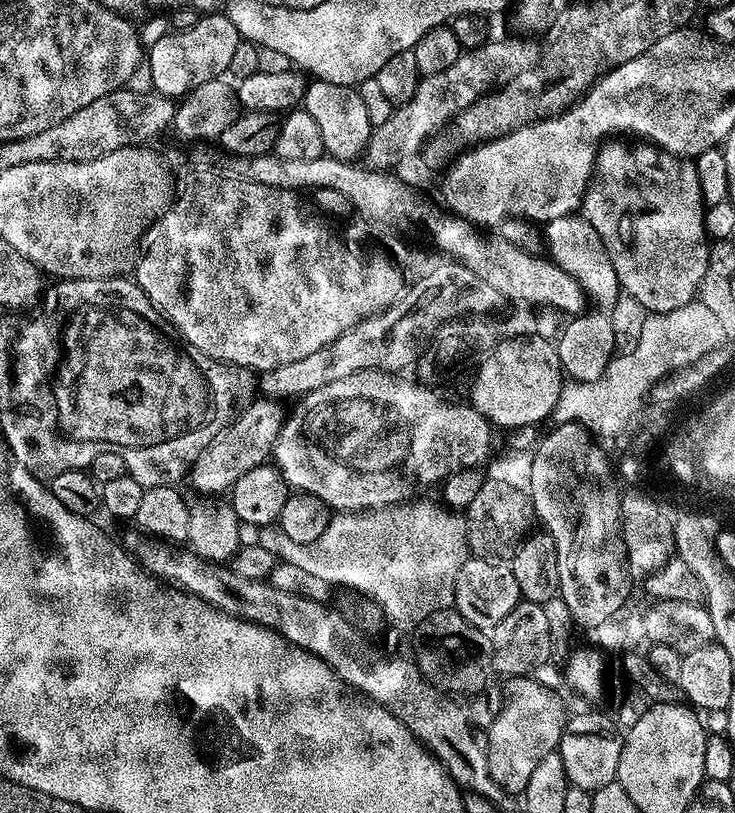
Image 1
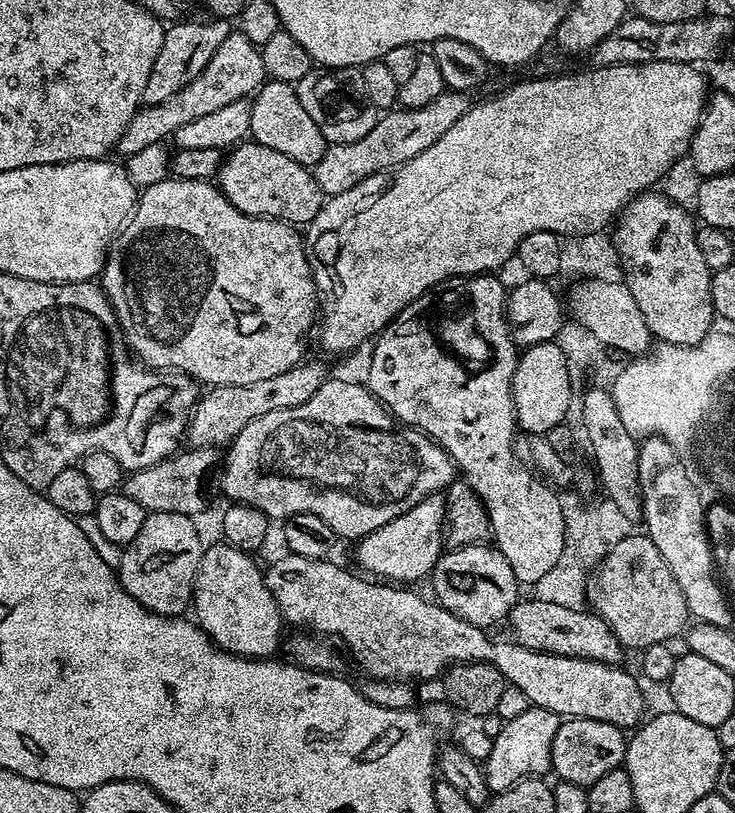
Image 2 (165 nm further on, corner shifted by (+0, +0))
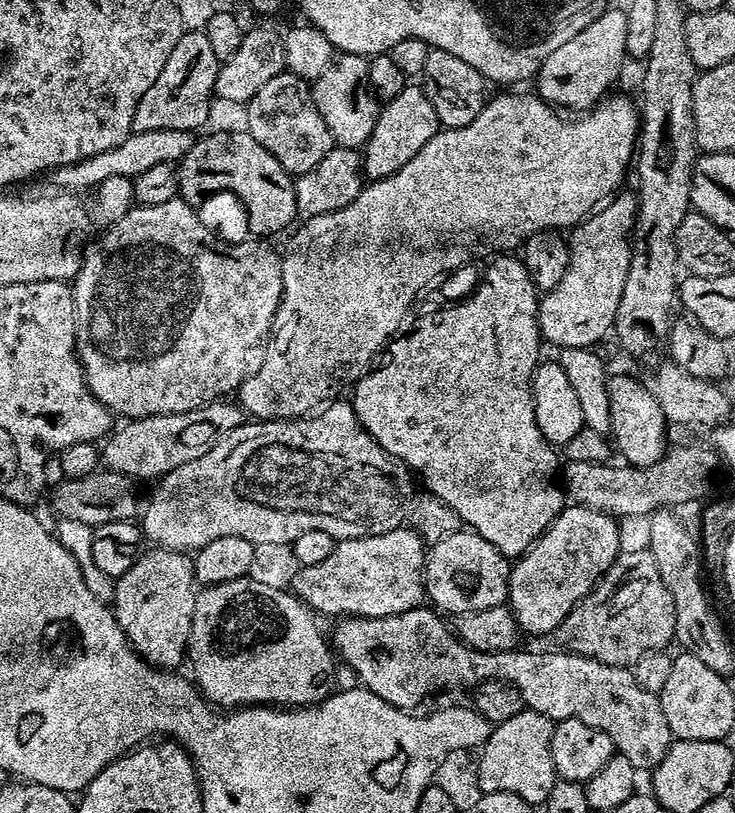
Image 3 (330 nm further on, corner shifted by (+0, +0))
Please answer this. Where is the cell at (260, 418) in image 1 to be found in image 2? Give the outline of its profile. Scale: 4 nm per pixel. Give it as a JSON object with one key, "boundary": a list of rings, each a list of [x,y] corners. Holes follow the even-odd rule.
{"boundary":[[[189,447],[188,452],[177,451],[168,459],[158,462],[154,466],[146,466],[142,470],[131,473],[125,479],[122,488],[134,502],[144,507],[145,513],[173,512],[183,516],[195,517],[196,512],[204,508],[204,483],[212,472],[212,467],[217,467],[217,449]]]}

